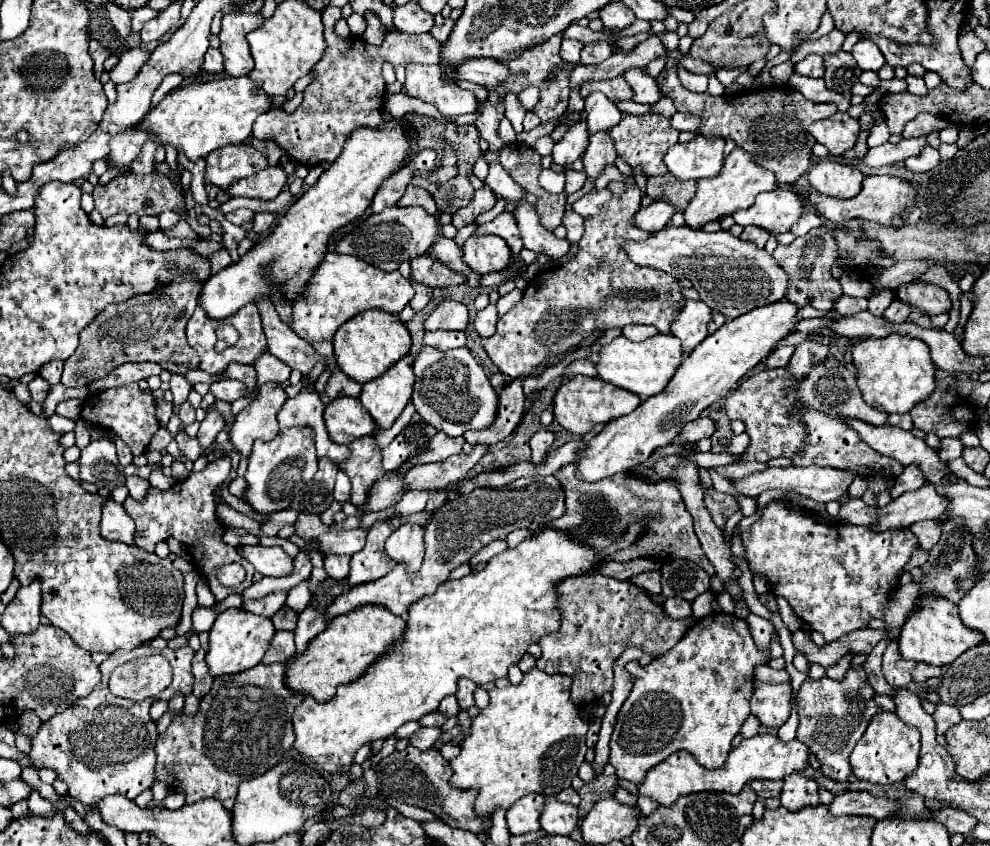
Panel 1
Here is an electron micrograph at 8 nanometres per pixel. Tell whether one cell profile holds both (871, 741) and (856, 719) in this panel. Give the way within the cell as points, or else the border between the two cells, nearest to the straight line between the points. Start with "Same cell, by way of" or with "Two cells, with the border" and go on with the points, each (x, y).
Two cells, with the border (852, 774), (849, 757), (855, 745), (867, 730), (871, 719), (880, 710)

